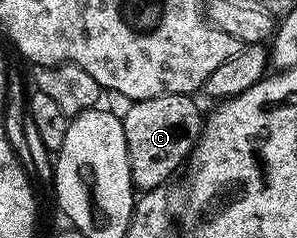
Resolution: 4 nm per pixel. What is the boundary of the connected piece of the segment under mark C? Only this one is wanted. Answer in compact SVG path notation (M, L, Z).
M162 94L161 96L146 98L140 102L132 101L129 113L123 117L123 127L125 128L125 144L129 152L131 179L136 191L142 192L166 187L168 185L166 182L178 170L180 173L181 167L188 161L205 125L204 111L199 111L199 106L194 102L195 100L190 94Z

